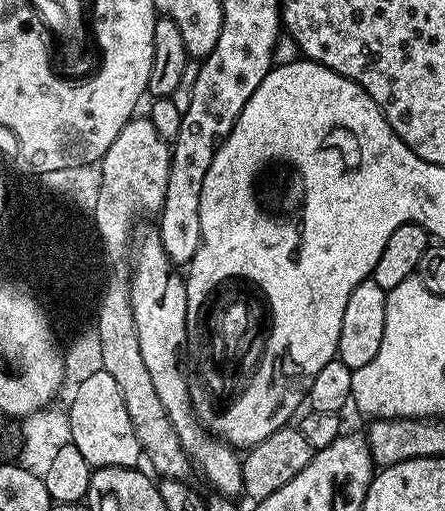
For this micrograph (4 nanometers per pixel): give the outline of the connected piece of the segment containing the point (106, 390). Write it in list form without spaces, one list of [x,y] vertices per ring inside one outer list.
[[[101,370],[95,376],[88,377],[83,384],[79,384],[75,398],[67,403],[67,409],[70,416],[68,441],[75,448],[79,448],[79,453],[89,466],[136,467],[142,461],[139,436],[135,436],[135,428],[131,428],[127,404],[123,404],[123,396],[115,385],[111,372]]]

